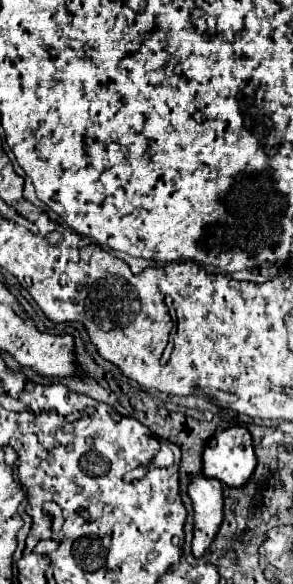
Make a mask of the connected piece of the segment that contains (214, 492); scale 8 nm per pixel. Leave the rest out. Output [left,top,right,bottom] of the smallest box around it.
[189,476,223,558]

